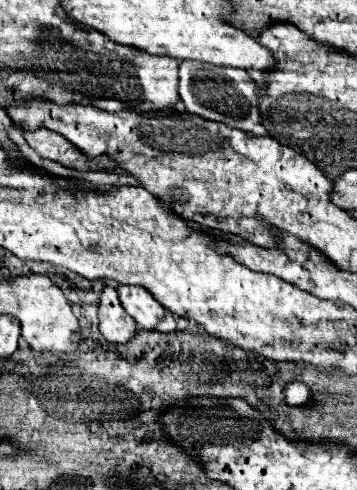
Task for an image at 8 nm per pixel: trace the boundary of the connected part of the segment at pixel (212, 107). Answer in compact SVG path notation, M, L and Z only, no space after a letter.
M180 62L178 94L190 114L206 120L224 122L228 126L250 132L258 122L258 86L246 70L240 68L216 68L204 62Z

